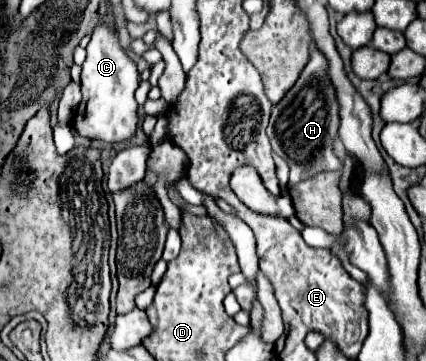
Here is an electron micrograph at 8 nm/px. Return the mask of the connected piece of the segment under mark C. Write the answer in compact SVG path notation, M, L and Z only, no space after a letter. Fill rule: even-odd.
M96 26L90 44L86 46L86 60L82 64L82 102L72 120L76 134L104 140L108 144L124 142L134 136L138 126L138 104L134 92L140 84L136 64L120 46L114 28Z

